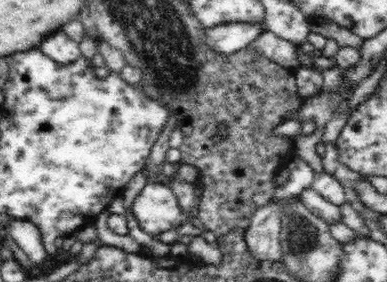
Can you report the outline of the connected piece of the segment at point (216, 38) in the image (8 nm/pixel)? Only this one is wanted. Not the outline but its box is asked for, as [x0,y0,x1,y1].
[204,21,265,56]

